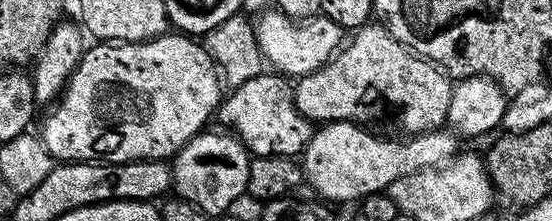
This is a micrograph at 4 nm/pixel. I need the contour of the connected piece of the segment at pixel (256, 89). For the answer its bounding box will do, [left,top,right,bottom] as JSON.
[216,71,315,158]

